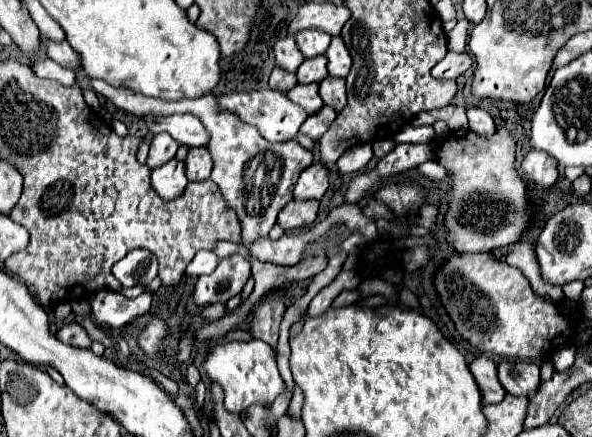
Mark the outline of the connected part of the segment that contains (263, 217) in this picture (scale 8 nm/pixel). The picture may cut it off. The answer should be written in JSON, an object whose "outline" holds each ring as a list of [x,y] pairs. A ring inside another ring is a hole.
{"outline":[[[92,80],[92,88],[98,94],[104,94],[106,98],[110,98],[118,108],[124,108],[132,114],[152,114],[152,116],[166,116],[166,114],[184,114],[184,112],[192,112],[194,116],[200,118],[200,122],[204,124],[204,128],[210,134],[210,144],[208,150],[212,154],[214,160],[214,168],[212,168],[212,180],[218,184],[222,196],[226,198],[226,202],[232,206],[232,210],[238,214],[240,218],[240,226],[242,226],[242,244],[244,246],[252,246],[252,242],[268,236],[270,228],[276,224],[278,212],[282,210],[282,206],[286,202],[290,202],[292,198],[292,188],[300,176],[300,172],[304,168],[308,168],[312,164],[312,152],[302,148],[298,144],[298,140],[286,140],[286,142],[268,142],[260,136],[258,128],[252,128],[250,124],[244,124],[238,116],[232,116],[232,112],[224,112],[218,104],[216,104],[216,96],[208,94],[208,96],[200,96],[194,100],[180,100],[180,102],[164,102],[164,100],[156,100],[156,98],[144,98],[140,94],[132,94],[130,90],[126,92],[124,88],[112,88],[102,80]],[[248,168],[256,168],[254,174],[254,188],[258,184],[258,200],[254,200],[252,194],[252,214],[248,214],[246,210],[246,170]]]}

